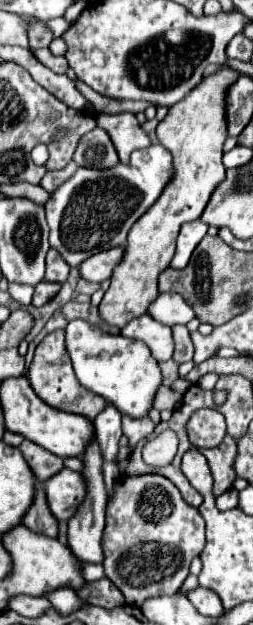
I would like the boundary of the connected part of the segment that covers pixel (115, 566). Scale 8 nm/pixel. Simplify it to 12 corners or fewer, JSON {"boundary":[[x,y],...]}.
{"boundary":[[160,475],[120,477],[104,573],[126,603],[174,595],[204,519]]}

